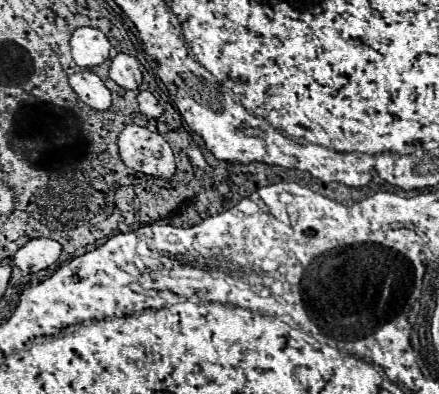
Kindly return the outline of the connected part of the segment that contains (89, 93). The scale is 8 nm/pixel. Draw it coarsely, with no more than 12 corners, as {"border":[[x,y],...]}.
{"border":[[90,70],[68,78],[72,90],[94,110],[110,110],[112,96]]}

